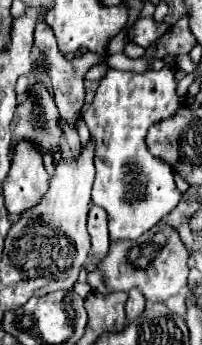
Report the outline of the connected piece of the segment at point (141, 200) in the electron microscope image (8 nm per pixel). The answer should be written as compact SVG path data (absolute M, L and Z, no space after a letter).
M164 67L156 73L158 75L140 75L110 69L96 89L94 103L82 115L96 143L96 181L92 187L92 201L108 213L110 239L138 239L182 199L182 193L174 185L172 169L150 155L144 143L148 129L154 123L172 117L182 105L182 99L176 95L178 83L174 79L174 69Z

